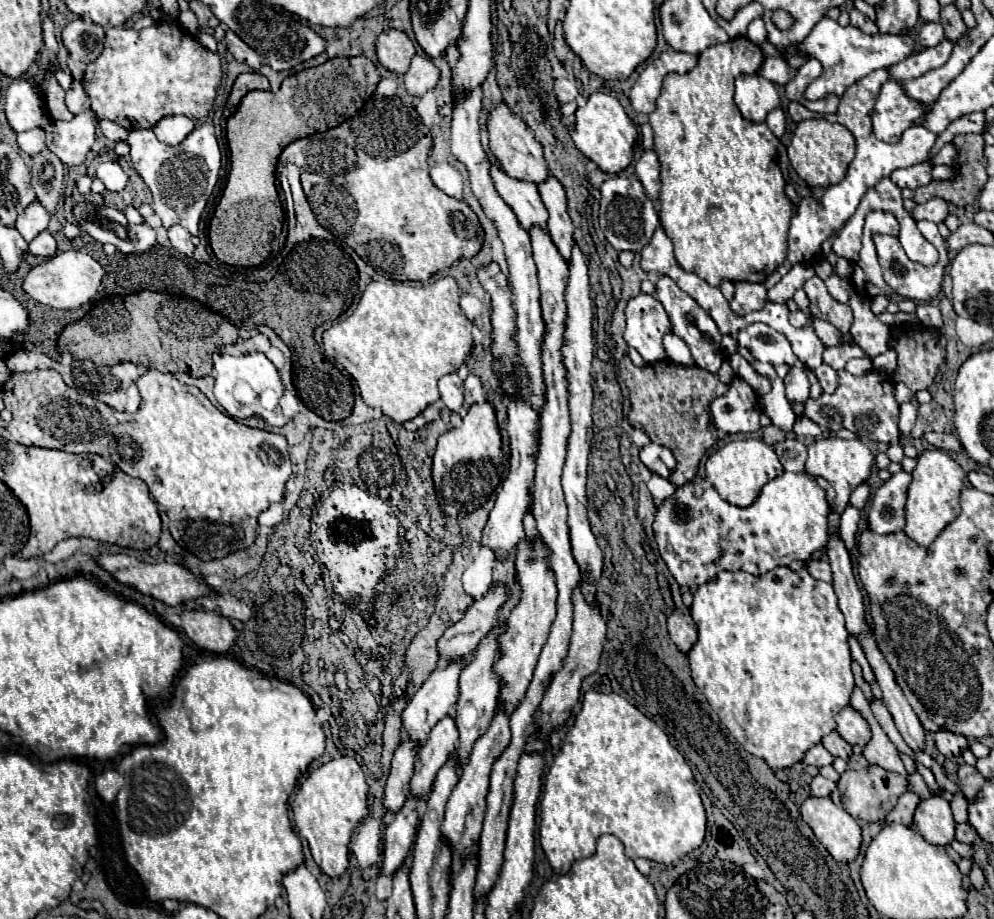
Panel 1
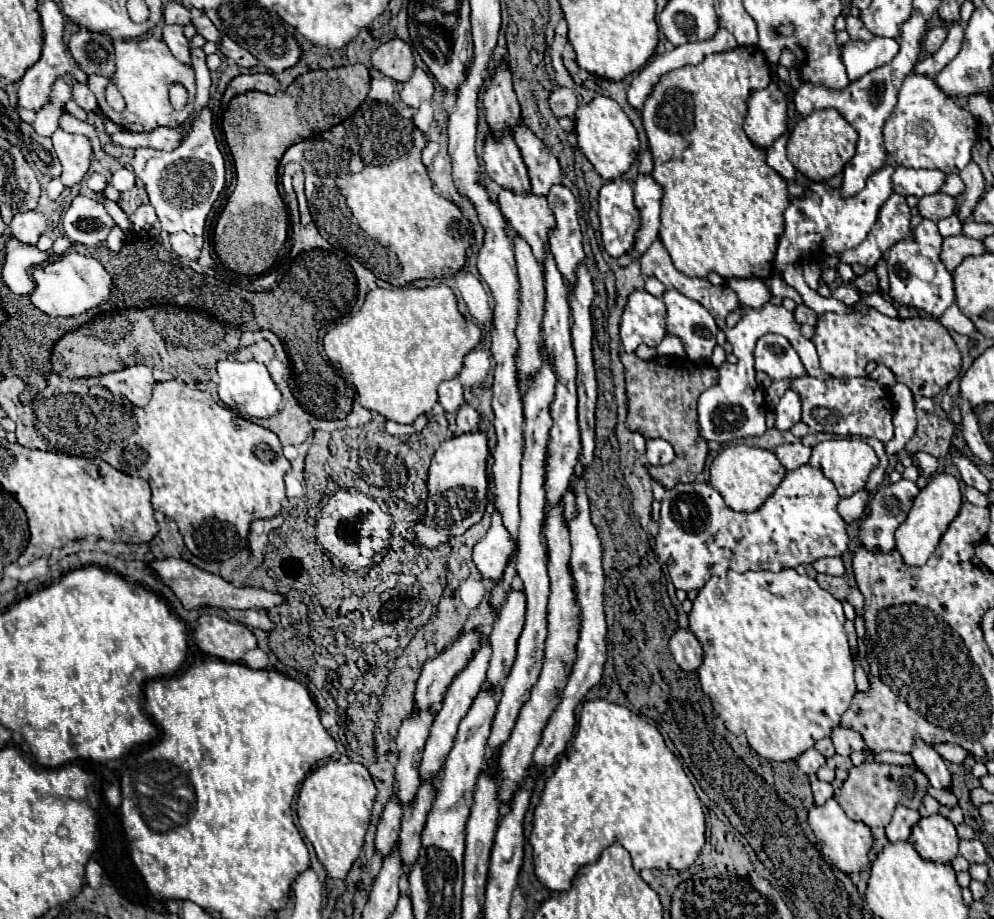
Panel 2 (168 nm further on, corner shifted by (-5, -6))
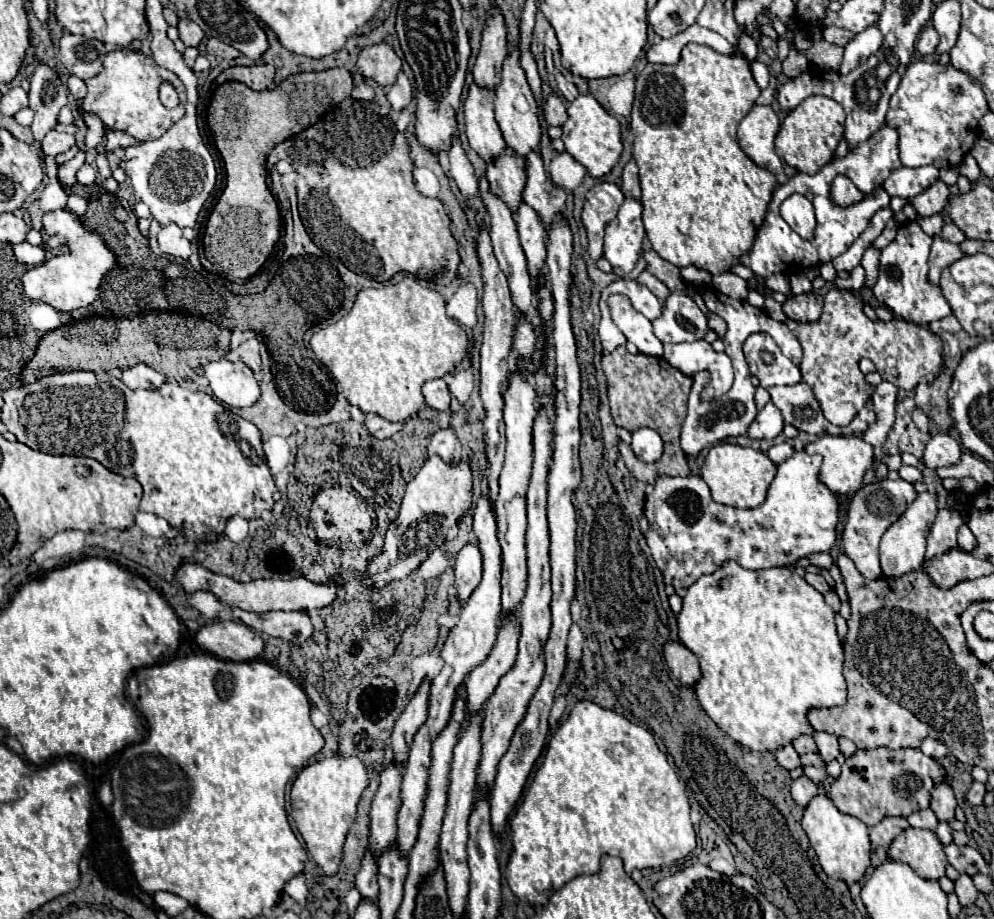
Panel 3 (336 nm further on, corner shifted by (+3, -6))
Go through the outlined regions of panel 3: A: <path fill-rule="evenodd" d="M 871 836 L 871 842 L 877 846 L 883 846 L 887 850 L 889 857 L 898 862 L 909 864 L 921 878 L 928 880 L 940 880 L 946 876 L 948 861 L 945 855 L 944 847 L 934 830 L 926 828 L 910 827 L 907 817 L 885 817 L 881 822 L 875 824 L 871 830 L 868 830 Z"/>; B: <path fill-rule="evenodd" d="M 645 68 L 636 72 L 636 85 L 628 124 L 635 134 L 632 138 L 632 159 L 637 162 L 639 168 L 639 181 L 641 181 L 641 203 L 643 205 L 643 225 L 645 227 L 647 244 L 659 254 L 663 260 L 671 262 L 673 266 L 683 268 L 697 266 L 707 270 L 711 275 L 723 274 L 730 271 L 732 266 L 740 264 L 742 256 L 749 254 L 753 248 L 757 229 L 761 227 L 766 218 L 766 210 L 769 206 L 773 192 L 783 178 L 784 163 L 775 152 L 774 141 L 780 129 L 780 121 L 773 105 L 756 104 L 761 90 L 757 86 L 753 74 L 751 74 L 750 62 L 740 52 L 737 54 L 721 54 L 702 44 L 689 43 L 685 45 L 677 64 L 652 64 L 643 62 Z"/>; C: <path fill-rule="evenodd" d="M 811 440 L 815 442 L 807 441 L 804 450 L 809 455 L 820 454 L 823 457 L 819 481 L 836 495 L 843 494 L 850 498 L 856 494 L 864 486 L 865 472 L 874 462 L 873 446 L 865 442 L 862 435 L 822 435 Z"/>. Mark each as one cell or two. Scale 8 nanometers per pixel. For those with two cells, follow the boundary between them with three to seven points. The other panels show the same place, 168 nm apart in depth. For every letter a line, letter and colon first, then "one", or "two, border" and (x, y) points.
A: two, border (910, 827), (905, 829), (887, 849)
B: two, border (755, 104), (738, 122), (735, 132), (736, 141), (756, 163), (766, 167), (780, 178)
C: one

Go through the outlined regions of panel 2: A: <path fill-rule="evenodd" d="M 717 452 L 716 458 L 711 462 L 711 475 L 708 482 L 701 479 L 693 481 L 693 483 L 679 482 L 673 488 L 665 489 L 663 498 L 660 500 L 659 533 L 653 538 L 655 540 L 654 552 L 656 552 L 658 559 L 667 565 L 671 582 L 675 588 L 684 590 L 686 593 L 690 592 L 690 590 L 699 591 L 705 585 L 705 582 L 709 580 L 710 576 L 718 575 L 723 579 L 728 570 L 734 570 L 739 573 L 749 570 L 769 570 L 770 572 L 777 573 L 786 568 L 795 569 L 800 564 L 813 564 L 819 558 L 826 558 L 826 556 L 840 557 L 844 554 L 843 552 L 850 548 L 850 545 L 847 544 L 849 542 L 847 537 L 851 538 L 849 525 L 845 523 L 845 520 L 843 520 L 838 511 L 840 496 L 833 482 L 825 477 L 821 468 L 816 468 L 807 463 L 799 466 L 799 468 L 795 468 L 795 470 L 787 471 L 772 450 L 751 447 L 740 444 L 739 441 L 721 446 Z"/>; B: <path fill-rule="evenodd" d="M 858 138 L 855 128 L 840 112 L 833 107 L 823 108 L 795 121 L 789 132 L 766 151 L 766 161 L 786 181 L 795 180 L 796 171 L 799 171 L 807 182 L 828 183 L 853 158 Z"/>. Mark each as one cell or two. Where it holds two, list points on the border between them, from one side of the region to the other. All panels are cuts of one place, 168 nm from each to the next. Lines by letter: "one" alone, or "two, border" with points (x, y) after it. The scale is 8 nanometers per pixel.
A: two, border (787, 471), (765, 501), (753, 511), (737, 511), (733, 509), (708, 482)
B: two, border (788, 133), (785, 155), (796, 170)

